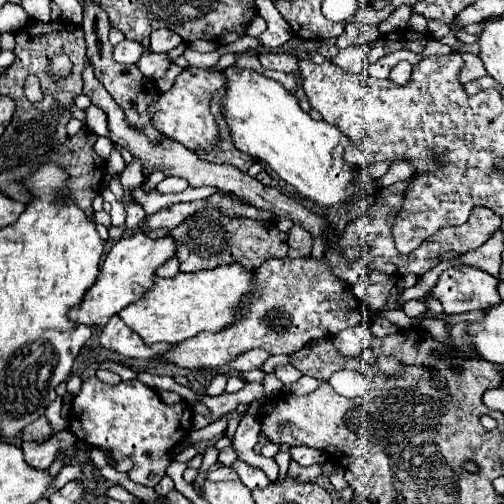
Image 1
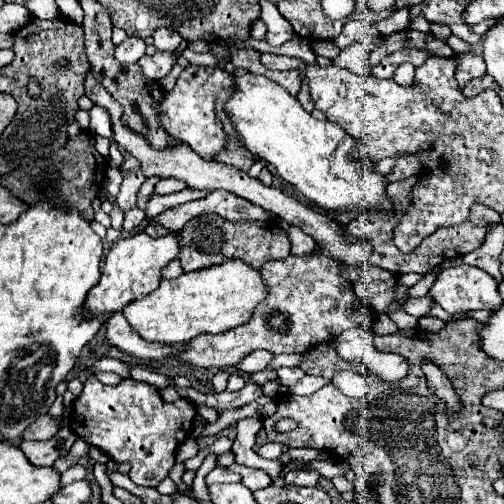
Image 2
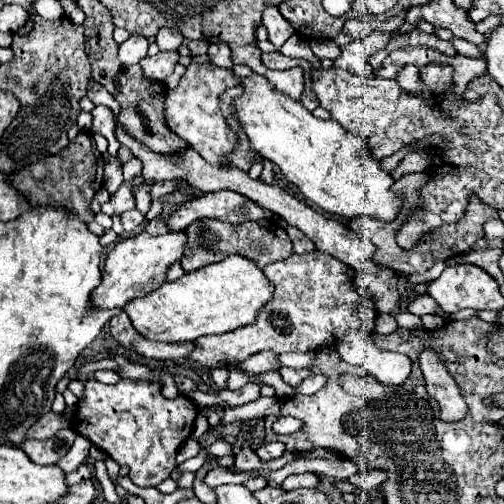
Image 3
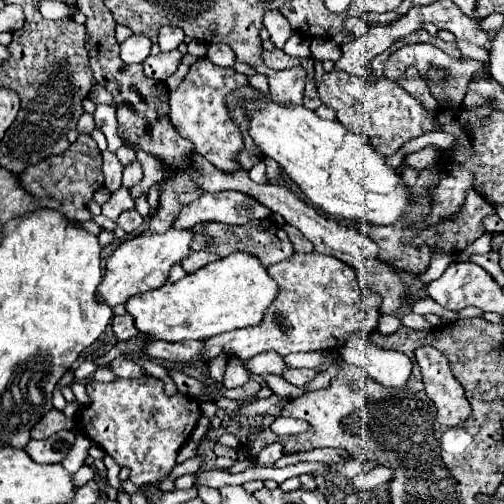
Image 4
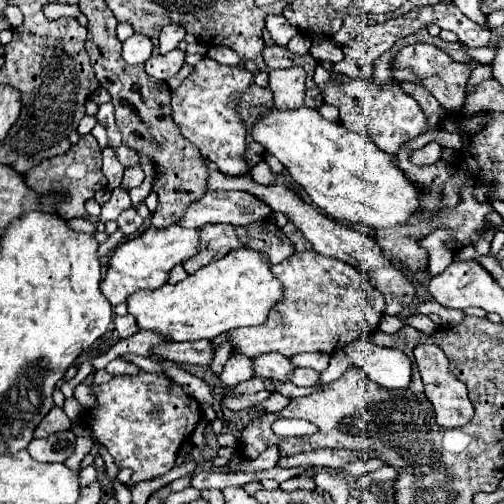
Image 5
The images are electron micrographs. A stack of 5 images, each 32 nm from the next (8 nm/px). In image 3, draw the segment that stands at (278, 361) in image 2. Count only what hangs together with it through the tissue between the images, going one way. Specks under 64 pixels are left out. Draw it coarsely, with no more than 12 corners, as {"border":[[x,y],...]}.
{"border":[[312,352],[280,354],[280,366],[306,368],[312,366]]}

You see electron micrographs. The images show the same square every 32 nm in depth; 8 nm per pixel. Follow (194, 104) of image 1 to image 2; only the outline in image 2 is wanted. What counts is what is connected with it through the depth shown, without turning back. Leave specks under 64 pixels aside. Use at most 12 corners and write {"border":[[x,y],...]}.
{"border":[[188,66],[160,102],[160,126],[204,160],[224,150],[214,112],[232,76]]}

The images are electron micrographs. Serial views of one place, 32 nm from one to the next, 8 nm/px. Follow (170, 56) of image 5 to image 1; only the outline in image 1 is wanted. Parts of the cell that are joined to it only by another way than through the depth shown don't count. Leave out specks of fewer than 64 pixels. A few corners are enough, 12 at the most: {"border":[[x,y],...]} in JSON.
{"border":[[144,48],[136,62],[146,78],[158,80],[166,74],[170,60]]}

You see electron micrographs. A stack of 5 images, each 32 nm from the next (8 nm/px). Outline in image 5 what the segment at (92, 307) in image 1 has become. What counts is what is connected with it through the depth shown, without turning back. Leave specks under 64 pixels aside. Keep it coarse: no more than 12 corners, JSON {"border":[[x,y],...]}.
{"border":[[148,228],[114,250],[100,292],[118,306],[168,282],[198,230]]}

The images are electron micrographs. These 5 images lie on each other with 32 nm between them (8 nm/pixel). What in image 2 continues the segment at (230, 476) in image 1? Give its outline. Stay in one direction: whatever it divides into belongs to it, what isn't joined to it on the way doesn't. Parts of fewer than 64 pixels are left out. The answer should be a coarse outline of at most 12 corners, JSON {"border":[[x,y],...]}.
{"border":[[216,466],[208,476],[208,484],[240,482],[240,474]]}

